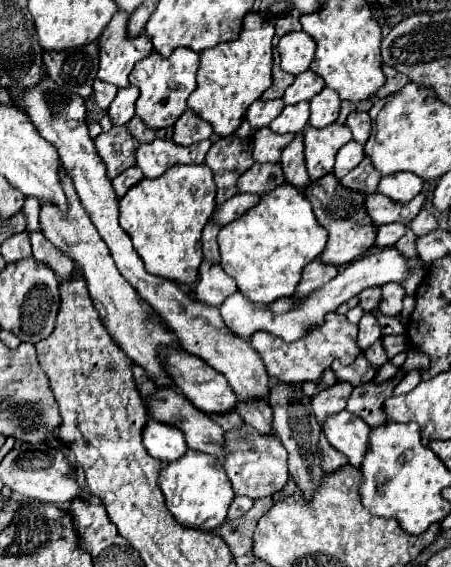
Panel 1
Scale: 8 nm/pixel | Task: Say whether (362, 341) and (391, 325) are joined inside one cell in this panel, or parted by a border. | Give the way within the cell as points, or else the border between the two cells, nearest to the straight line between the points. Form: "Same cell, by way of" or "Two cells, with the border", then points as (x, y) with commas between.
Two cells, with the border (372, 312), (373, 316), (375, 316), (375, 318), (379, 321), (380, 327), (382, 328), (382, 333), (384, 335)

